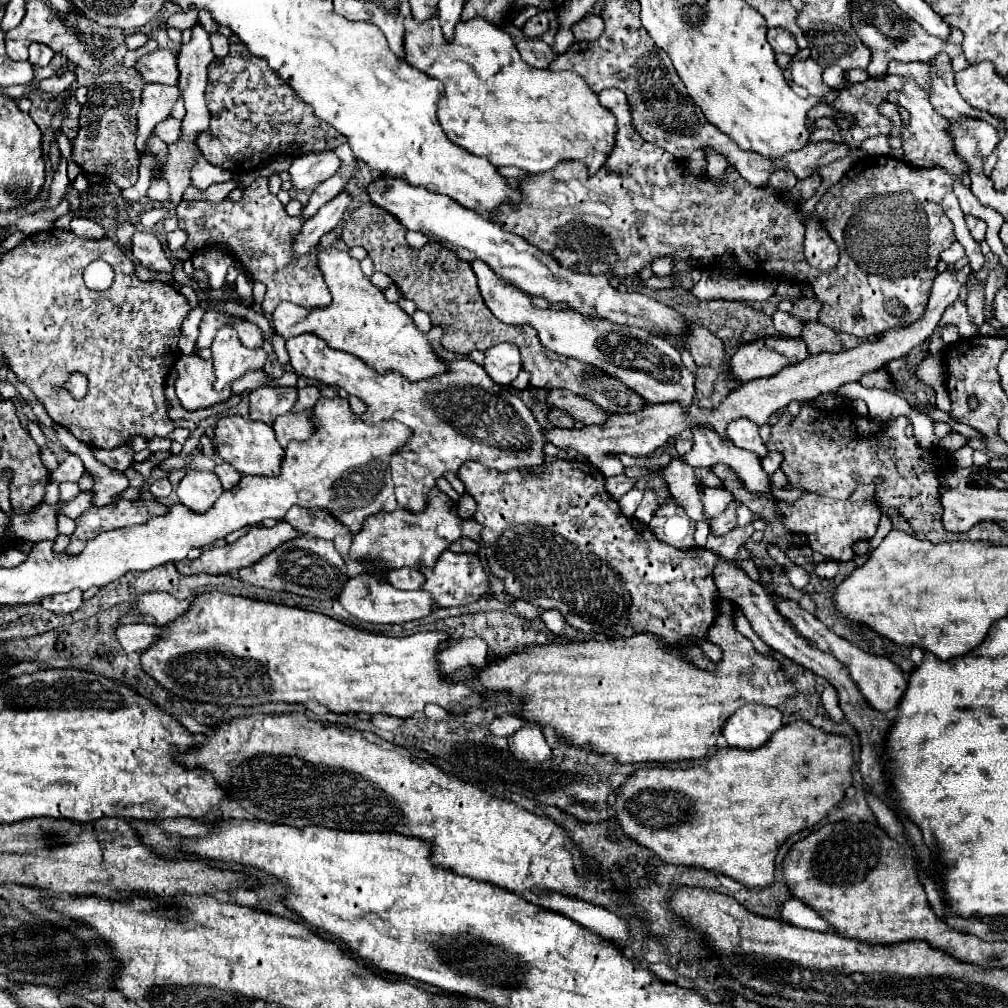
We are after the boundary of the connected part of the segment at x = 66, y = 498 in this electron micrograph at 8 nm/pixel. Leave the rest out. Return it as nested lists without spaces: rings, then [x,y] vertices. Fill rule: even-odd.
[[[63,482],[61,484],[61,502],[71,502],[79,494],[79,486],[73,482]]]

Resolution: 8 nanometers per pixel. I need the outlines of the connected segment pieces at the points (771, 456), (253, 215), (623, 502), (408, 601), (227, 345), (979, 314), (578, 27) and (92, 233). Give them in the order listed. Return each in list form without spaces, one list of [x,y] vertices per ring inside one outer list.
[[[767,452],[767,456],[761,458],[761,466],[763,466],[763,470],[765,470],[767,474],[773,474],[773,472],[779,468],[781,458],[783,458],[783,456],[779,456],[777,452]]]
[[[257,178],[249,188],[247,188],[247,192],[243,194],[243,198],[239,200],[239,202],[233,202],[233,200],[229,200],[229,198],[225,198],[223,202],[181,202],[179,206],[177,206],[177,218],[179,218],[179,228],[187,234],[187,242],[185,242],[185,250],[189,252],[189,254],[193,254],[193,252],[197,252],[197,250],[201,250],[205,244],[207,246],[211,246],[211,244],[217,244],[217,246],[225,246],[229,252],[231,252],[231,256],[237,260],[239,258],[239,262],[243,264],[243,270],[247,272],[247,274],[251,274],[253,276],[253,280],[259,280],[259,282],[263,282],[265,286],[267,286],[267,294],[265,294],[265,300],[263,300],[263,304],[261,304],[261,308],[267,312],[267,314],[271,314],[273,310],[275,310],[275,306],[279,304],[279,302],[283,302],[283,300],[287,300],[287,302],[293,302],[293,304],[299,304],[299,306],[303,306],[303,308],[323,308],[323,306],[329,306],[331,304],[331,294],[329,294],[329,290],[327,290],[327,284],[323,282],[323,276],[321,276],[321,272],[319,272],[319,268],[317,268],[317,260],[315,260],[315,252],[319,252],[319,248],[317,250],[313,250],[309,256],[301,256],[301,258],[293,258],[293,254],[291,254],[291,240],[293,240],[293,236],[297,234],[297,230],[303,226],[303,218],[301,216],[297,216],[297,218],[293,218],[293,216],[289,216],[287,212],[285,212],[285,206],[279,202],[279,198],[275,196],[275,194],[271,194],[269,192],[269,186],[267,186],[267,178]]]
[[[629,490],[623,498],[619,498],[619,506],[621,506],[621,512],[627,516],[627,518],[633,518],[633,514],[635,514],[635,510],[637,510],[637,506],[639,506],[639,502],[641,502],[641,498],[643,498],[643,494],[639,492],[639,490]]]
[[[371,572],[351,576],[345,582],[343,590],[339,592],[337,600],[351,616],[365,620],[365,622],[375,622],[375,624],[403,624],[403,622],[423,618],[435,610],[435,604],[431,604],[431,596],[427,596],[427,592],[423,592],[423,590],[415,590],[415,592],[397,590],[391,584],[387,584],[387,580],[383,580]]]
[[[221,328],[211,346],[213,352],[213,368],[215,368],[215,390],[221,392],[225,386],[231,386],[237,378],[247,372],[263,370],[267,362],[267,354],[261,348],[245,348],[241,340],[235,336],[233,328]]]
[[[969,290],[969,294],[967,294],[967,308],[969,308],[971,320],[973,320],[977,326],[981,326],[983,320],[985,320],[983,304],[985,304],[985,292],[983,292],[983,290]]]
[[[585,16],[581,22],[577,22],[573,26],[573,34],[575,34],[575,40],[595,40],[603,34],[605,30],[605,24],[603,24],[603,18],[601,16]]]
[[[75,216],[71,220],[71,232],[75,232],[81,238],[91,238],[91,240],[99,240],[107,236],[103,226],[89,216]]]

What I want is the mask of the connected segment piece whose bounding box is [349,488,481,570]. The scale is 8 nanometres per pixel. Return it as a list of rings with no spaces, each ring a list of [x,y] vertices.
[[[431,488],[423,512],[409,512],[407,508],[397,508],[393,512],[379,512],[369,516],[363,522],[363,532],[353,536],[349,556],[353,560],[361,560],[367,568],[377,566],[381,570],[403,566],[419,568],[421,562],[425,562],[425,566],[431,566],[453,540],[463,536],[469,536],[479,542],[481,524],[475,520],[459,518],[455,512],[455,502],[439,488]]]

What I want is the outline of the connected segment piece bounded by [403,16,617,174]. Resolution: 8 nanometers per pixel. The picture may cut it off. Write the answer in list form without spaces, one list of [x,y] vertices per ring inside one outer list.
[[[407,16],[407,20],[405,20],[403,48],[405,48],[405,58],[407,58],[405,62],[407,62],[409,66],[419,68],[421,72],[425,72],[425,74],[429,74],[429,76],[433,76],[433,78],[437,78],[437,80],[441,80],[441,82],[445,84],[445,92],[443,92],[443,96],[441,96],[441,100],[439,100],[439,112],[437,112],[437,116],[439,116],[439,124],[441,124],[443,132],[447,134],[447,138],[449,138],[453,144],[469,150],[469,152],[475,154],[475,156],[485,156],[485,158],[487,158],[493,166],[497,166],[497,168],[499,168],[499,166],[517,166],[517,168],[529,172],[529,174],[551,170],[551,168],[553,168],[557,162],[561,162],[561,160],[585,160],[591,174],[595,174],[595,172],[605,164],[605,160],[607,160],[607,156],[609,156],[609,152],[611,152],[611,148],[613,148],[613,144],[615,144],[615,122],[617,122],[617,120],[615,120],[615,116],[613,116],[607,108],[603,108],[603,106],[599,104],[597,94],[591,92],[591,88],[587,86],[587,82],[585,82],[579,74],[575,74],[575,72],[569,72],[569,70],[567,70],[567,72],[537,70],[537,68],[525,64],[525,62],[521,60],[515,44],[513,44],[511,36],[509,36],[505,30],[497,28],[495,24],[487,22],[485,18],[461,20],[461,22],[455,26],[455,36],[453,36],[453,40],[447,40],[447,38],[443,36],[443,32],[441,32],[441,26],[439,26],[437,16],[429,18],[429,20],[421,22],[421,24],[417,24],[417,22],[413,20],[413,16]]]

